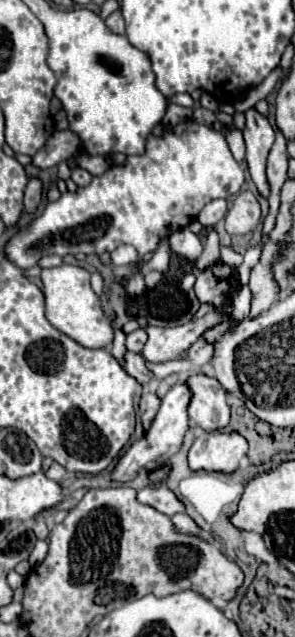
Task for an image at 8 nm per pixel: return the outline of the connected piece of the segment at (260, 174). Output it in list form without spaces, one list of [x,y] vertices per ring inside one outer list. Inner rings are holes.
[[[257,109],[245,111],[245,129],[243,129],[245,145],[247,145],[247,163],[249,173],[263,197],[269,195],[269,185],[265,179],[265,161],[267,153],[275,141],[275,131],[265,115],[261,115]]]

